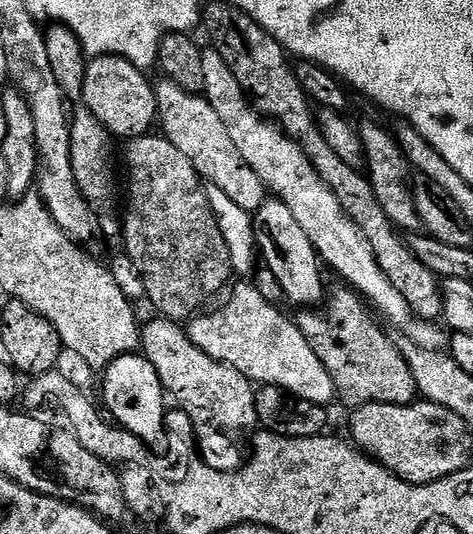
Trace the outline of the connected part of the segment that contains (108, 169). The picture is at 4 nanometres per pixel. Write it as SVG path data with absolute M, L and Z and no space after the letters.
M51 23L43 31L45 46L48 49L48 62L51 63L52 74L56 82L60 83L62 95L73 108L70 116L70 146L69 154L72 156L72 170L76 177L76 184L85 200L98 215L98 226L101 235L114 240L123 235L124 228L113 216L114 196L116 194L116 176L114 174L114 144L113 135L96 116L85 107L83 102L83 80L88 57L80 46L79 39L72 34L69 27L64 24Z

